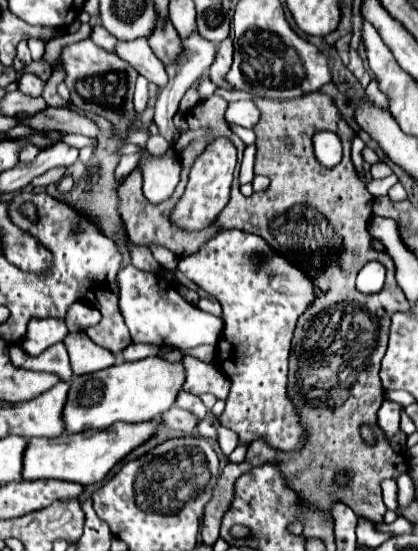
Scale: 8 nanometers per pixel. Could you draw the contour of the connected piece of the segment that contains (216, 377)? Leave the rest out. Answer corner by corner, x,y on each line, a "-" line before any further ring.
184,356
182,362
185,368
184,391
191,394
210,392
218,400
228,396
228,380
218,368
214,368
214,364
206,364
194,356

